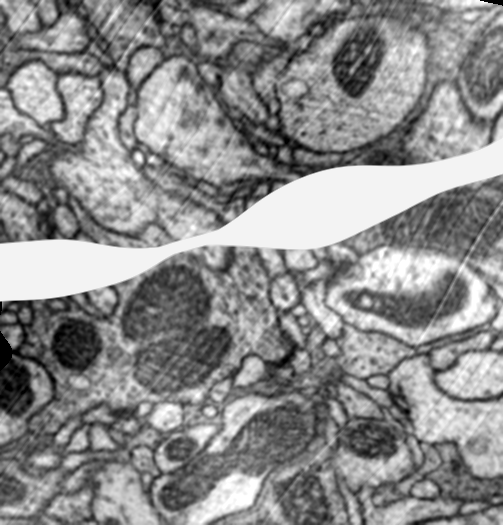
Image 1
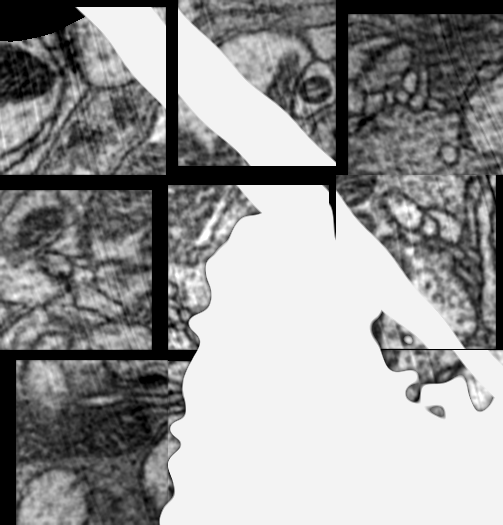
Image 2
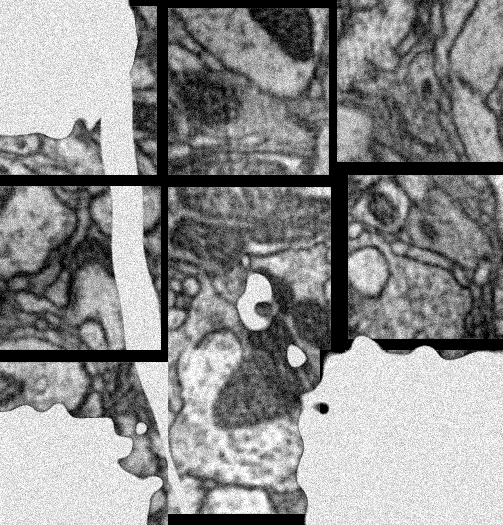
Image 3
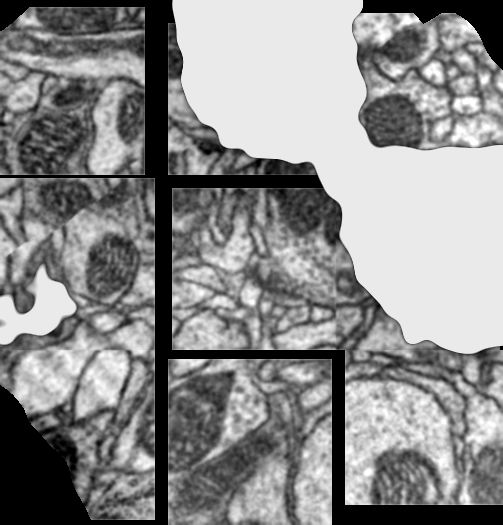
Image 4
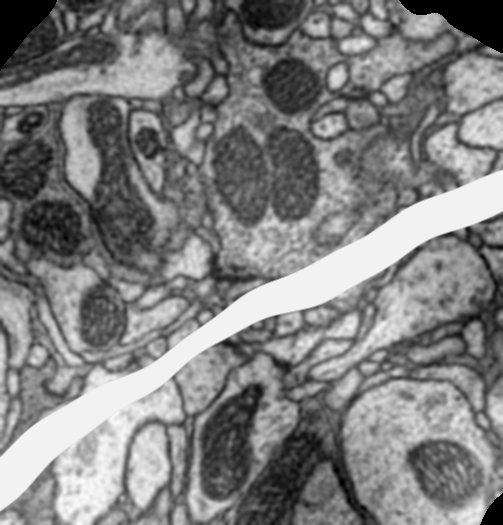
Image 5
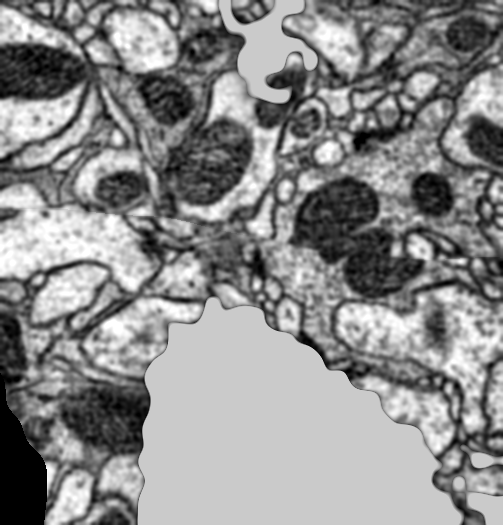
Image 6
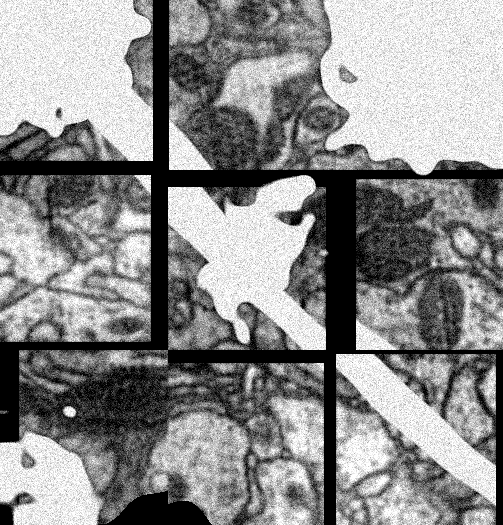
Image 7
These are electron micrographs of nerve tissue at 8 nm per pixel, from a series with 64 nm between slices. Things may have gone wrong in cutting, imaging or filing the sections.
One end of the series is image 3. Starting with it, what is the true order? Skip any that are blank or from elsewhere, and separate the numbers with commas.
3, 2, 7, 6, 1, 5, 4

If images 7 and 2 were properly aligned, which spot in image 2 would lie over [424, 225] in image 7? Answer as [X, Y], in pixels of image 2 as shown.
[368, 206]

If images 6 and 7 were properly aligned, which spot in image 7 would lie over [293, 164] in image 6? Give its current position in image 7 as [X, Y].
[305, 153]

